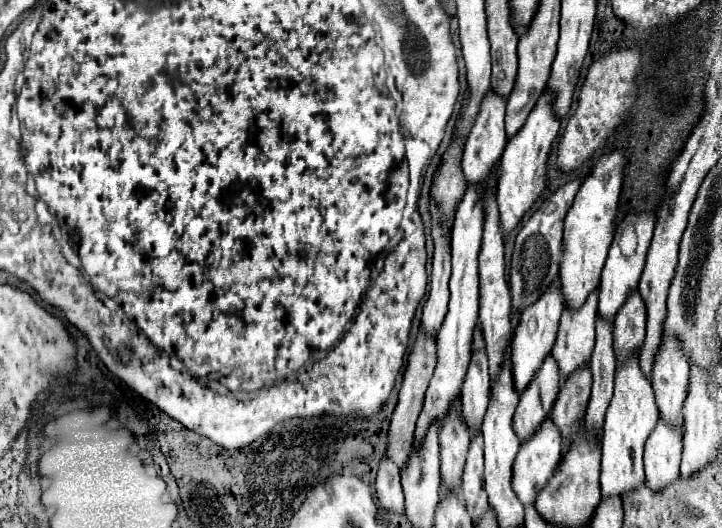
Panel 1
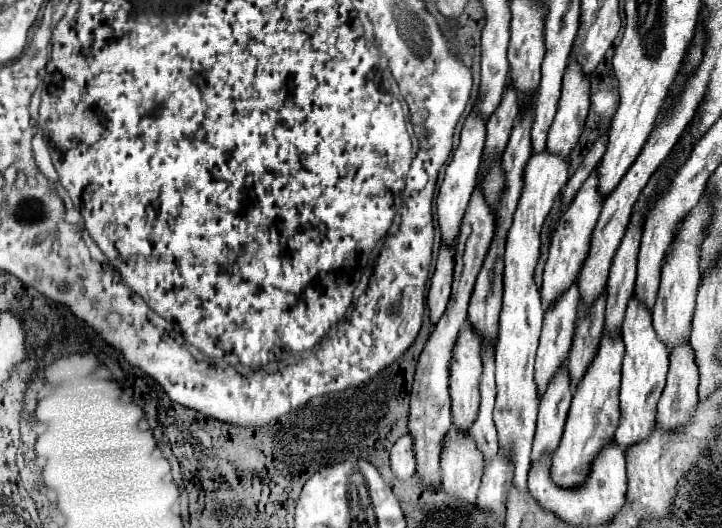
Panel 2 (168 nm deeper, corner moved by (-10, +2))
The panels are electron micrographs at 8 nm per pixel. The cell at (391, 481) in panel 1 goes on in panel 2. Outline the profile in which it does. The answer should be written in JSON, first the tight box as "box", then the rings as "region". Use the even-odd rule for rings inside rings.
{"box":[390,436,414,482],"region":[[[402,436],[390,452],[390,468],[392,474],[400,480],[406,482],[410,476],[414,476],[414,452],[412,452],[412,438],[410,436]]]}

